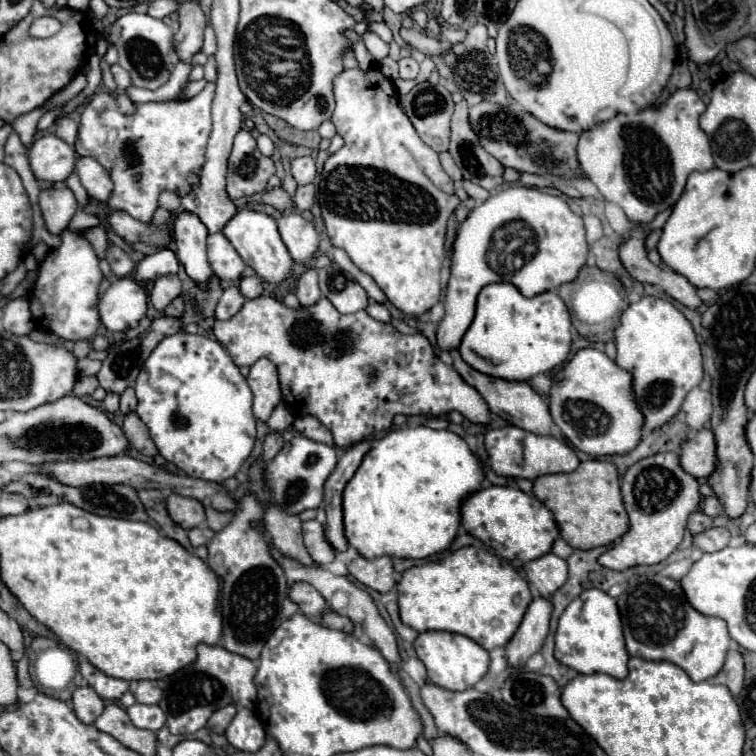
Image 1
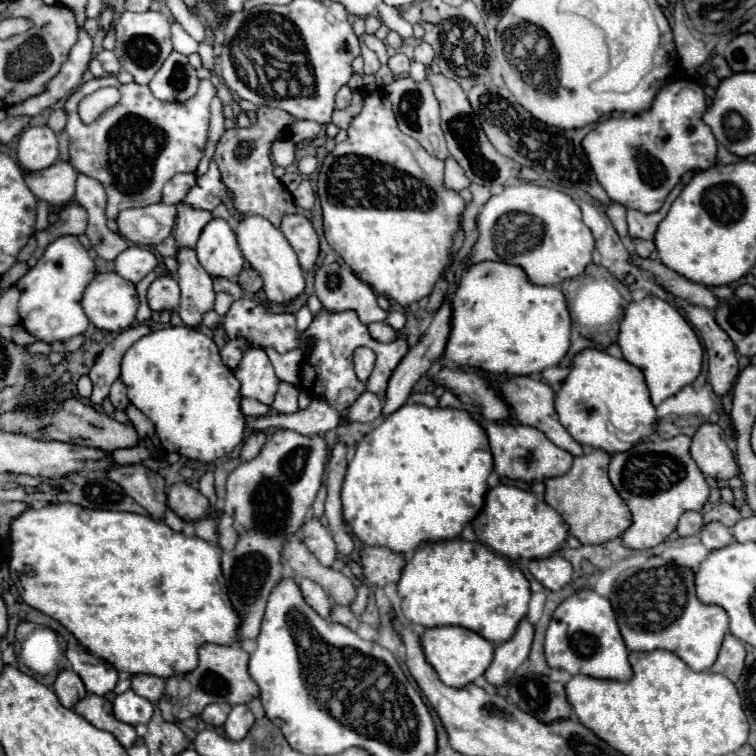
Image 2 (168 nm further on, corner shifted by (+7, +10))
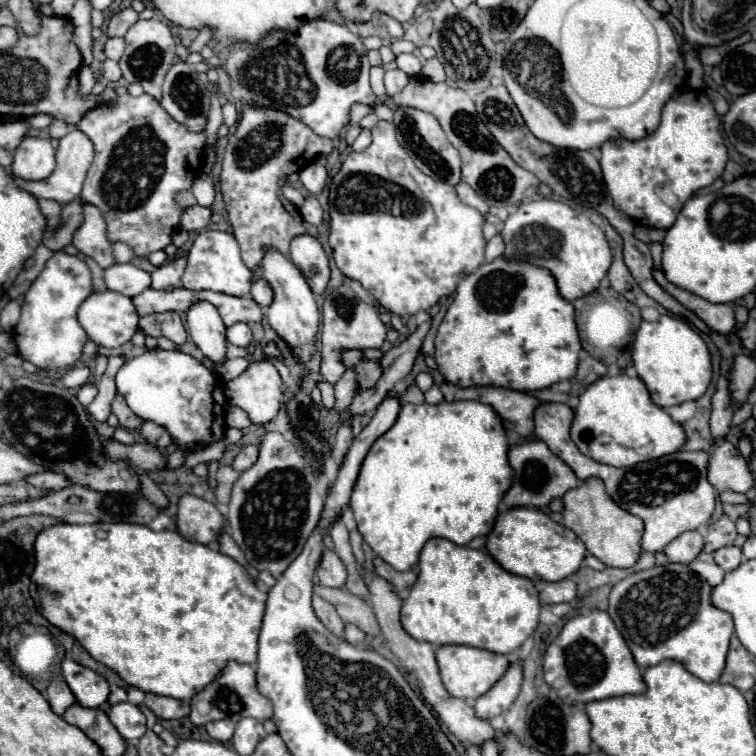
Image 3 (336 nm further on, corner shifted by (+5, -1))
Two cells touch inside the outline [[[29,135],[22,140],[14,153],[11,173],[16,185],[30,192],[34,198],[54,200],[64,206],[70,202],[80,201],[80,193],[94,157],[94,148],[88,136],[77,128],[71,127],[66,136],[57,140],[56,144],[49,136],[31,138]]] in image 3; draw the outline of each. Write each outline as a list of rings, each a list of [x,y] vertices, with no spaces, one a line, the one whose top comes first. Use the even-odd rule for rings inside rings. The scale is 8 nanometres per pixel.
[[[74,127],[69,129],[66,136],[57,140],[55,146],[56,165],[50,176],[40,181],[28,181],[15,177],[15,181],[17,186],[26,192],[30,192],[38,201],[40,199],[54,200],[64,206],[64,204],[70,204],[76,200],[80,201],[80,193],[95,152],[88,136]]]
[[[29,135],[22,140],[14,153],[11,166],[13,177],[28,181],[40,181],[50,176],[56,165],[55,142],[49,136],[31,138]]]

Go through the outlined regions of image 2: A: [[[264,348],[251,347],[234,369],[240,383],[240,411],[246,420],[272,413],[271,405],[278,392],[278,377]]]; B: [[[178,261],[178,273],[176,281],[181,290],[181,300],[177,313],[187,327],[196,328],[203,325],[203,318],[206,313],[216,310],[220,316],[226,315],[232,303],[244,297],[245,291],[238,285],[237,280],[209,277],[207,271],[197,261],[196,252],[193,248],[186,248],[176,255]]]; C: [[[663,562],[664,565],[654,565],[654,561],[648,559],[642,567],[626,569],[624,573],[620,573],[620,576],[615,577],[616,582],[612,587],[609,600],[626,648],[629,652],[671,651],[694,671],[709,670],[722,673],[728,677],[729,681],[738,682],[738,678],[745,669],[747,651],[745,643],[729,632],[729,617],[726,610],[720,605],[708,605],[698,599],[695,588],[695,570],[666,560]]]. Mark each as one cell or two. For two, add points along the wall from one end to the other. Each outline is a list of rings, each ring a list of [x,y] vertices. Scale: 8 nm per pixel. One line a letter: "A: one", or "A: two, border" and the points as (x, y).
A: two, border (241, 398), (252, 398), (270, 406)
B: two, border (213, 278), (214, 294), (214, 309)
C: two, border (728, 631), (723, 636), (718, 654), (709, 669)

